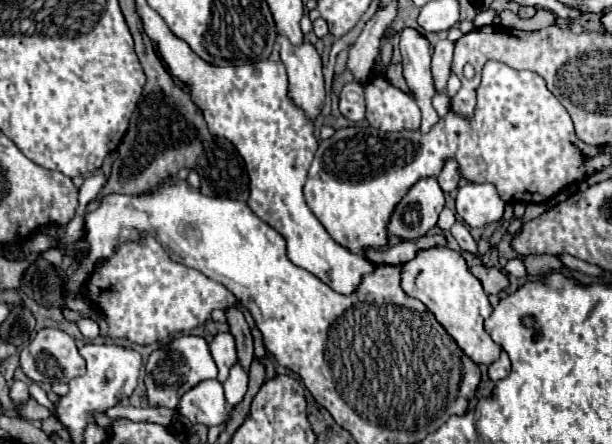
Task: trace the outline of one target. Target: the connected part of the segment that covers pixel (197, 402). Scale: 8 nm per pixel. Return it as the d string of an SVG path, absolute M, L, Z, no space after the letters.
M216 379L198 383L180 399L180 413L186 415L192 423L202 423L206 427L226 423L230 413L226 409L222 383Z

